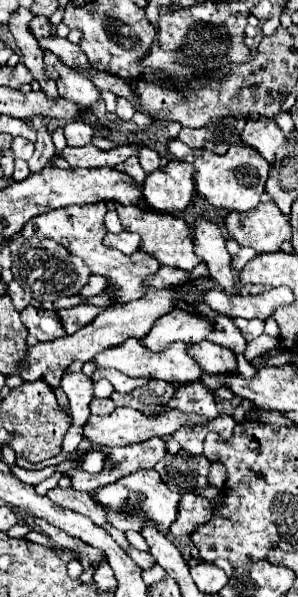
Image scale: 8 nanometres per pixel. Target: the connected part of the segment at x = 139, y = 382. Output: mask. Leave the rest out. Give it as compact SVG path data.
M100 368L100 372L94 372L90 378L92 378L94 382L98 382L100 378L110 380L116 392L132 392L134 388L144 386L144 384L148 382L148 378L128 378L128 376L124 376L122 372L112 372L112 370L102 370L102 368Z

